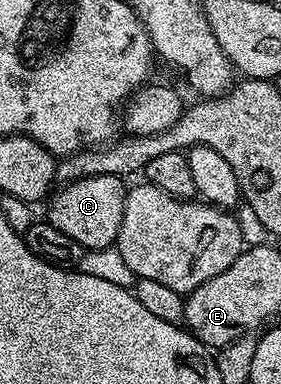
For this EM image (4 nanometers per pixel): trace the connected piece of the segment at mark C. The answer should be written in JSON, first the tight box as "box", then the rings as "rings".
{"box":[48,174,128,250],"rings":[[[100,174],[80,178],[80,182],[61,185],[49,197],[48,223],[56,226],[56,230],[68,234],[68,238],[80,242],[84,250],[115,247],[120,234],[120,222],[124,218],[124,202],[128,191],[127,185],[122,184],[125,184],[123,177]]]}

